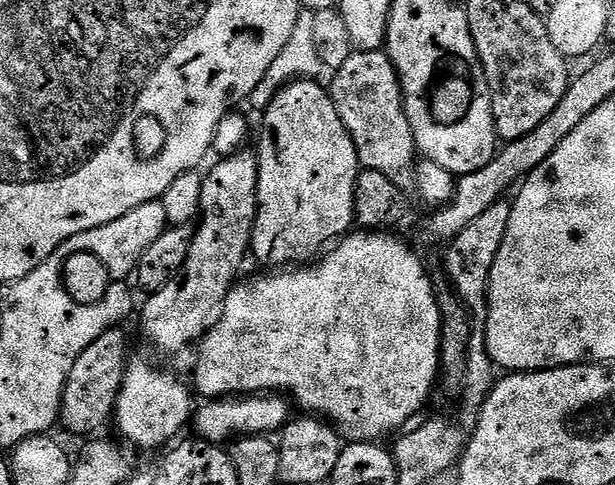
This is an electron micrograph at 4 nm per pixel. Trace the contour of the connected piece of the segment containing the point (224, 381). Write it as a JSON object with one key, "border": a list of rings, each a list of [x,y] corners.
{"border":[[[350,232],[344,235],[332,249],[308,264],[265,272],[262,278],[249,278],[246,282],[241,280],[234,285],[222,303],[215,321],[205,331],[199,343],[201,351],[197,354],[197,386],[195,382],[198,395],[206,394],[206,399],[214,400],[225,395],[250,396],[258,392],[280,392],[294,403],[297,401],[305,409],[302,411],[312,412],[332,424],[349,440],[377,440],[380,439],[377,438],[380,434],[389,434],[397,429],[400,431],[414,421],[412,418],[428,404],[429,397],[433,394],[433,385],[436,387],[439,382],[442,321],[433,282],[429,279],[426,263],[421,263],[416,252],[403,239],[396,238],[393,232],[357,233],[361,234]]]}

